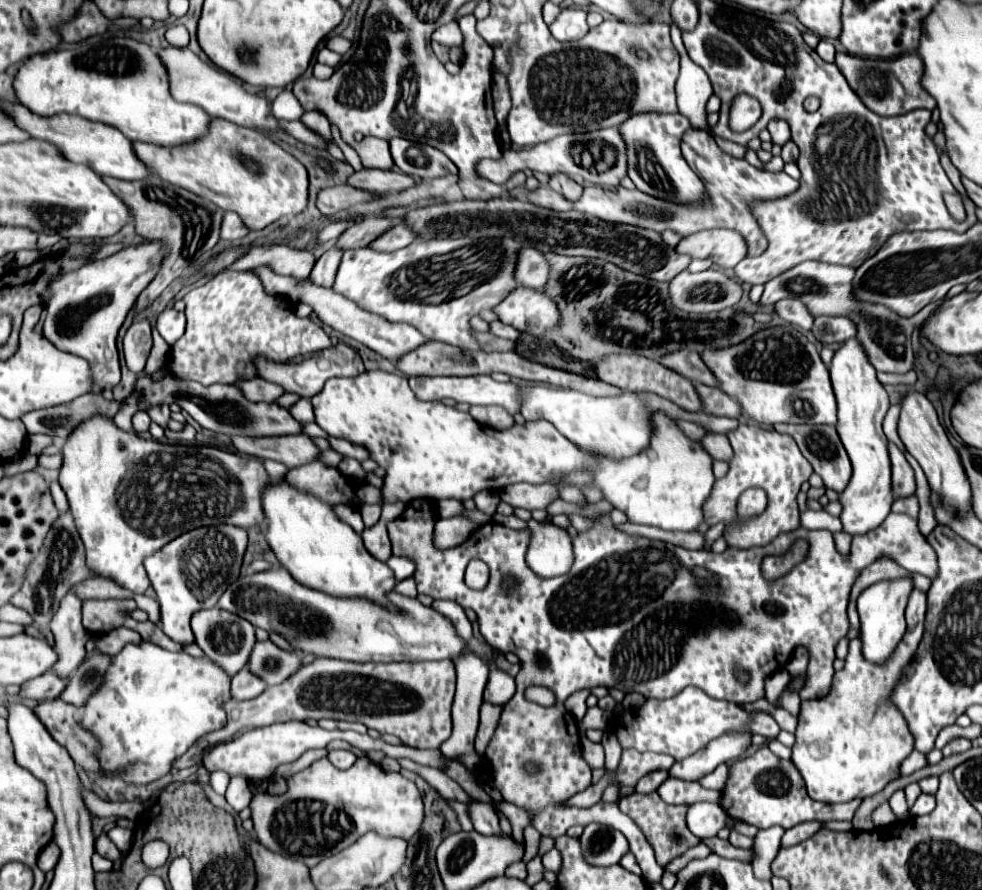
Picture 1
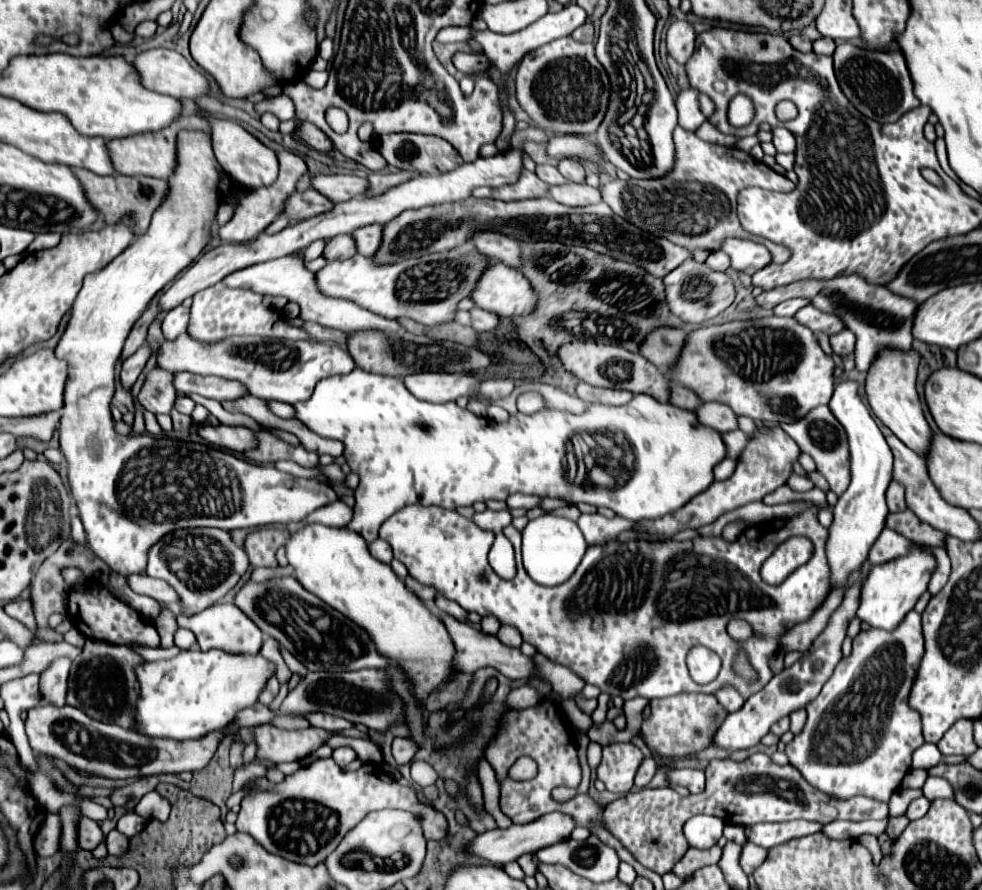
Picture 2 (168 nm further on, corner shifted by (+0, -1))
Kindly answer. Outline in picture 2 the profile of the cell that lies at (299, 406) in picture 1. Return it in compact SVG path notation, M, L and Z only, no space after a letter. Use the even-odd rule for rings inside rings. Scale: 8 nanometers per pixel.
M268 402L270 410L276 414L276 416L282 416L282 418L296 418L296 408L292 404L284 404L284 402Z

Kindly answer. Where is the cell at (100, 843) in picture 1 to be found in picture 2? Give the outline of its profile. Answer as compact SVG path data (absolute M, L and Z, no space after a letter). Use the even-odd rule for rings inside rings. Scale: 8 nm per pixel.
M80 818L78 824L78 840L80 840L80 848L82 850L94 850L98 844L104 842L104 834L98 826L98 822L90 820L90 818Z

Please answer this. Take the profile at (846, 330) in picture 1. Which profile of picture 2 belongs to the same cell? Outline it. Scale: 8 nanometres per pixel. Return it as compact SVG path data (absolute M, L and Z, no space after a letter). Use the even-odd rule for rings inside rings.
M840 330L840 332L830 336L830 346L840 356L850 354L854 350L854 342L856 342L856 338L854 338L854 334L850 330Z

